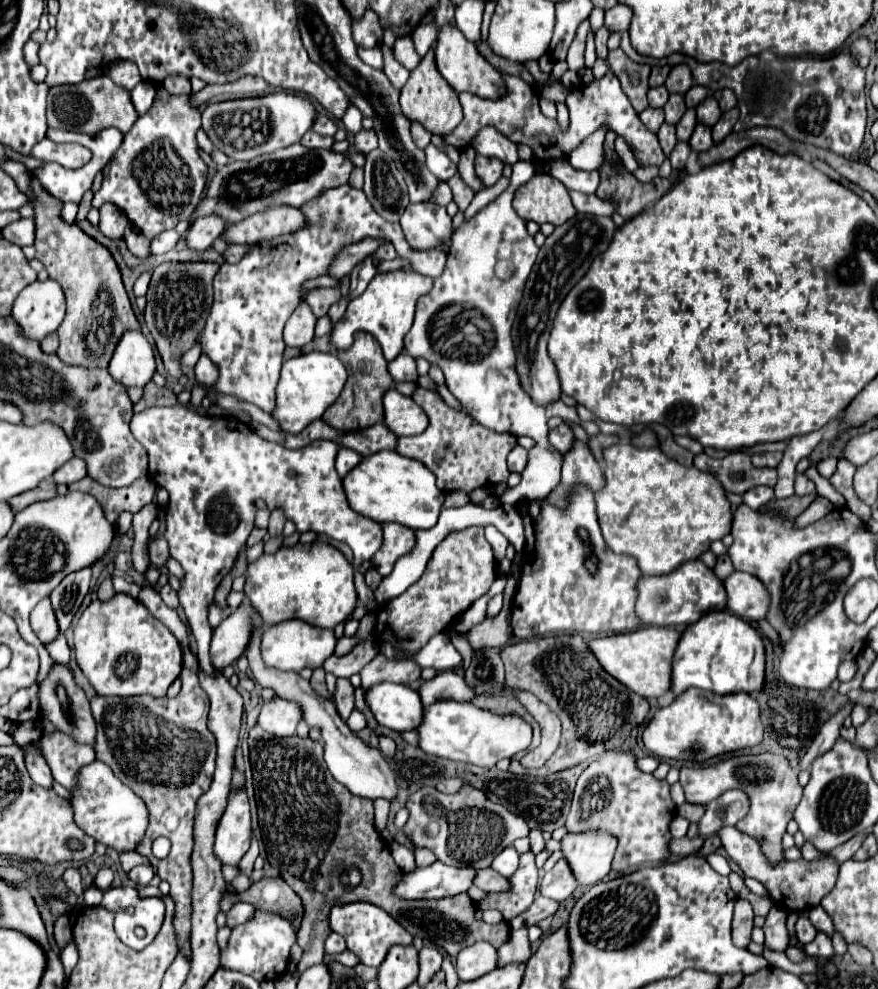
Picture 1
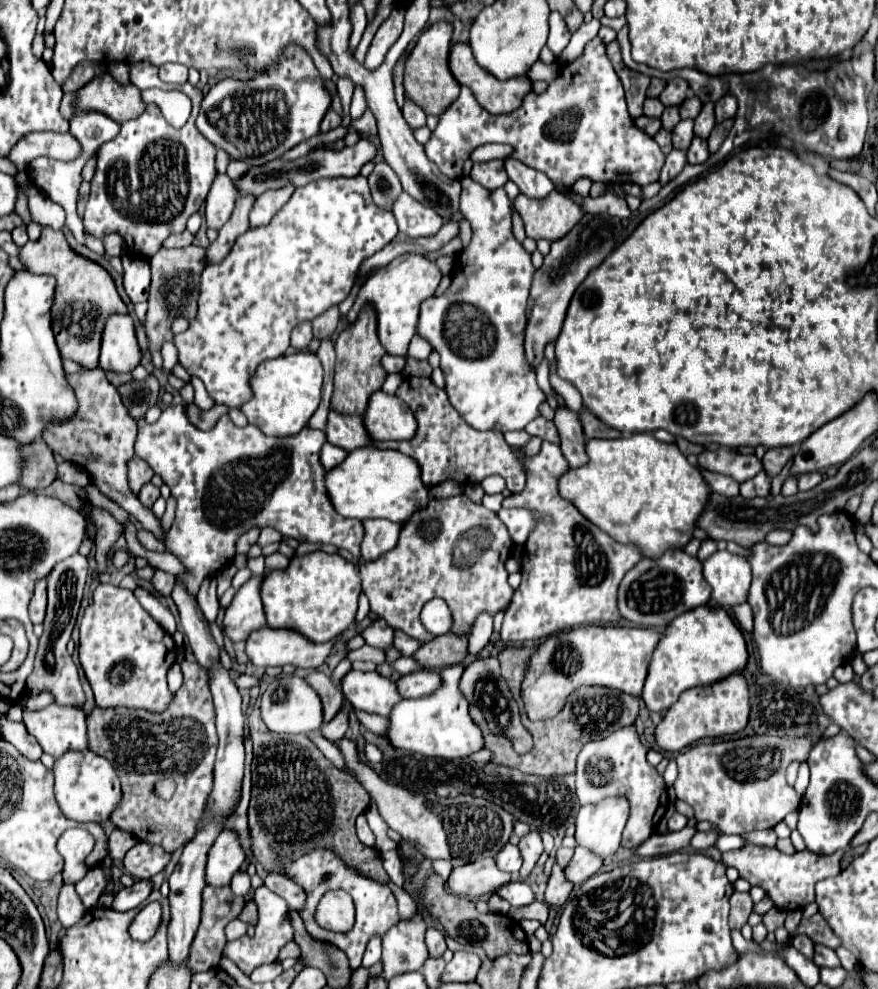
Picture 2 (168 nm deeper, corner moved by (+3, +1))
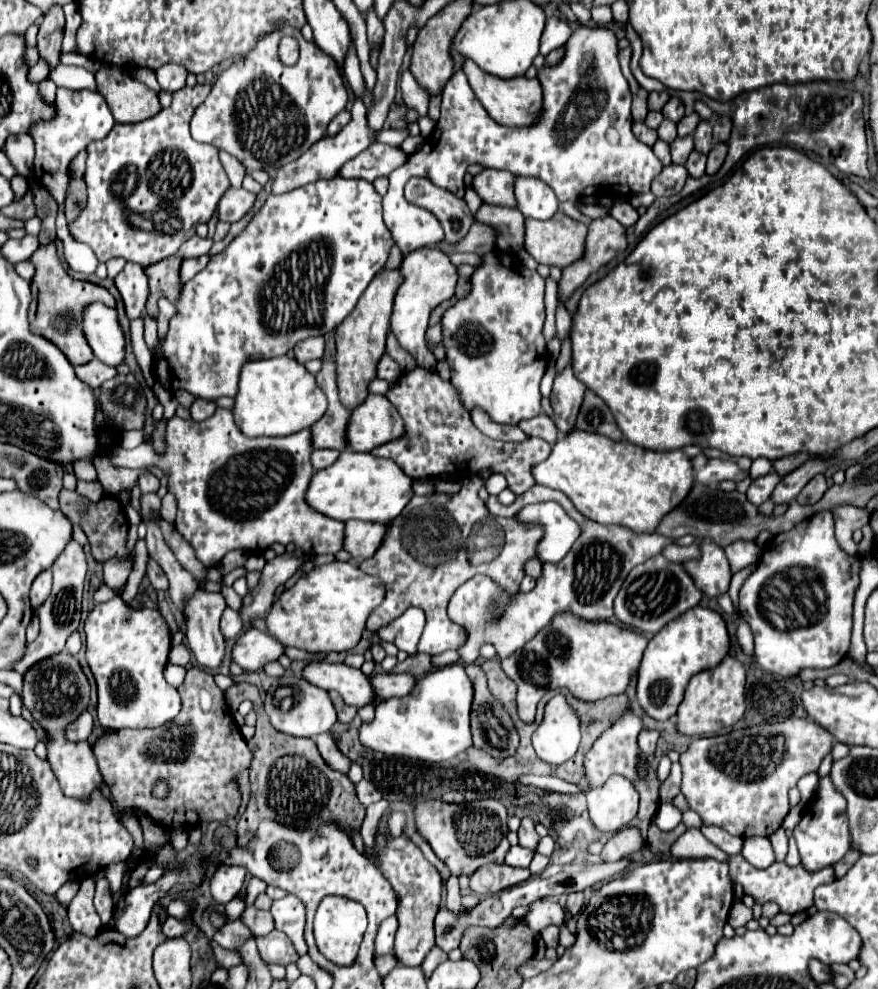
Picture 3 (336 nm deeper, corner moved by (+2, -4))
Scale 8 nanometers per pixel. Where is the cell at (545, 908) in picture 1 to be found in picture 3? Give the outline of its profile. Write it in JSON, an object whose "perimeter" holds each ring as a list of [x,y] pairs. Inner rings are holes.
{"perimeter":[[[573,892],[573,894],[567,896],[567,904],[565,904],[565,908],[567,908],[571,914],[577,914],[577,912],[583,908],[583,902],[585,902],[583,892]]]}

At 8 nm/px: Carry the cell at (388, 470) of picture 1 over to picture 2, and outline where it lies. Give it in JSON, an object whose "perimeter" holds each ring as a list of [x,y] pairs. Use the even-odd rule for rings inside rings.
{"perimeter":[[[324,443],[320,451],[320,461],[326,469],[326,493],[332,501],[332,507],[342,517],[352,517],[360,521],[388,519],[394,523],[402,523],[416,509],[426,507],[430,499],[428,489],[422,485],[418,465],[398,451],[382,451],[374,445],[364,445],[362,449],[346,453],[336,445]]]}

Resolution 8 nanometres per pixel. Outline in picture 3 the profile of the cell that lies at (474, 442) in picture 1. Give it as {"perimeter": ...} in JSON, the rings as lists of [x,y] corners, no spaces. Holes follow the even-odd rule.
{"perimeter":[[[417,366],[415,370],[401,374],[395,386],[387,392],[387,398],[403,416],[407,434],[395,442],[377,446],[373,454],[395,460],[399,468],[411,478],[449,474],[457,480],[465,472],[481,474],[489,470],[493,474],[503,474],[509,482],[509,490],[521,496],[537,484],[533,478],[533,466],[537,466],[551,454],[551,444],[541,438],[527,438],[525,442],[515,444],[499,442],[481,434],[473,426],[467,410],[461,410],[459,398],[455,398],[455,390],[451,390],[451,384],[441,380],[437,372]]]}

